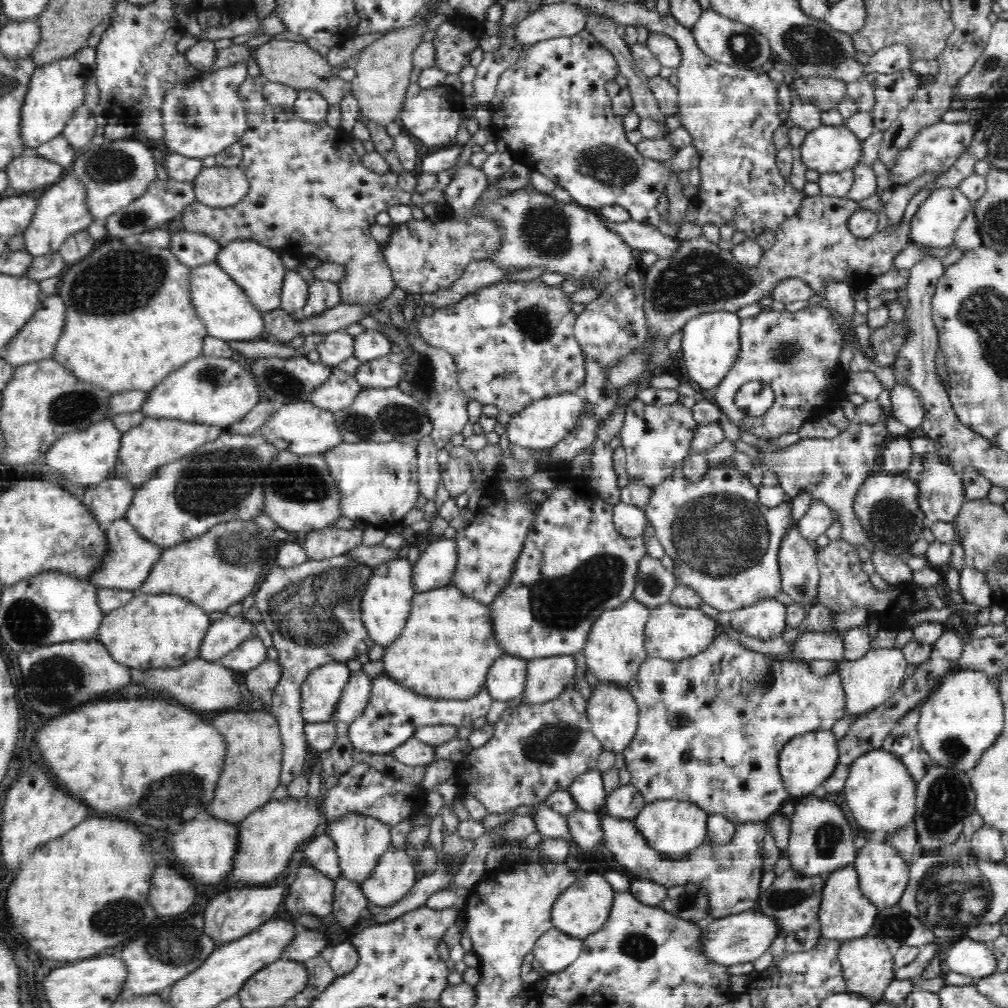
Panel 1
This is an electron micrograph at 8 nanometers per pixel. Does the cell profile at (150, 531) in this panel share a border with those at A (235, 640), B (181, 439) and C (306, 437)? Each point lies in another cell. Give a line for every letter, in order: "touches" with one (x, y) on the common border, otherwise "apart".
A: apart
B: touches (181, 458)
C: touches (269, 441)

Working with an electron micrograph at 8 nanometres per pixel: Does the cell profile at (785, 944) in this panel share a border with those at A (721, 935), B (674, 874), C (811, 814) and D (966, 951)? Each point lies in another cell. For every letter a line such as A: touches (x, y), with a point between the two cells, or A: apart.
A: touches (776, 920)
B: touches (757, 899)
C: touches (805, 874)
D: apart

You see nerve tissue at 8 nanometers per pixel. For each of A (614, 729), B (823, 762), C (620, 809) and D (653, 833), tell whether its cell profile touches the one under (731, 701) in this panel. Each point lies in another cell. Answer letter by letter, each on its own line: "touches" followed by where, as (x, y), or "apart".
A: touches (638, 719)
B: touches (781, 751)
C: touches (639, 792)
D: touches (682, 801)

